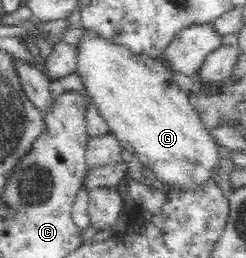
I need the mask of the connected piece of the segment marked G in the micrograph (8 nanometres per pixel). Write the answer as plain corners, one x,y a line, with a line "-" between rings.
83,26
74,50
74,73
80,77
98,115
106,121
108,133
120,142
122,149
151,167
164,184
194,188
212,178
217,143
202,126
189,96
176,84
164,62
142,52
135,54
125,45

